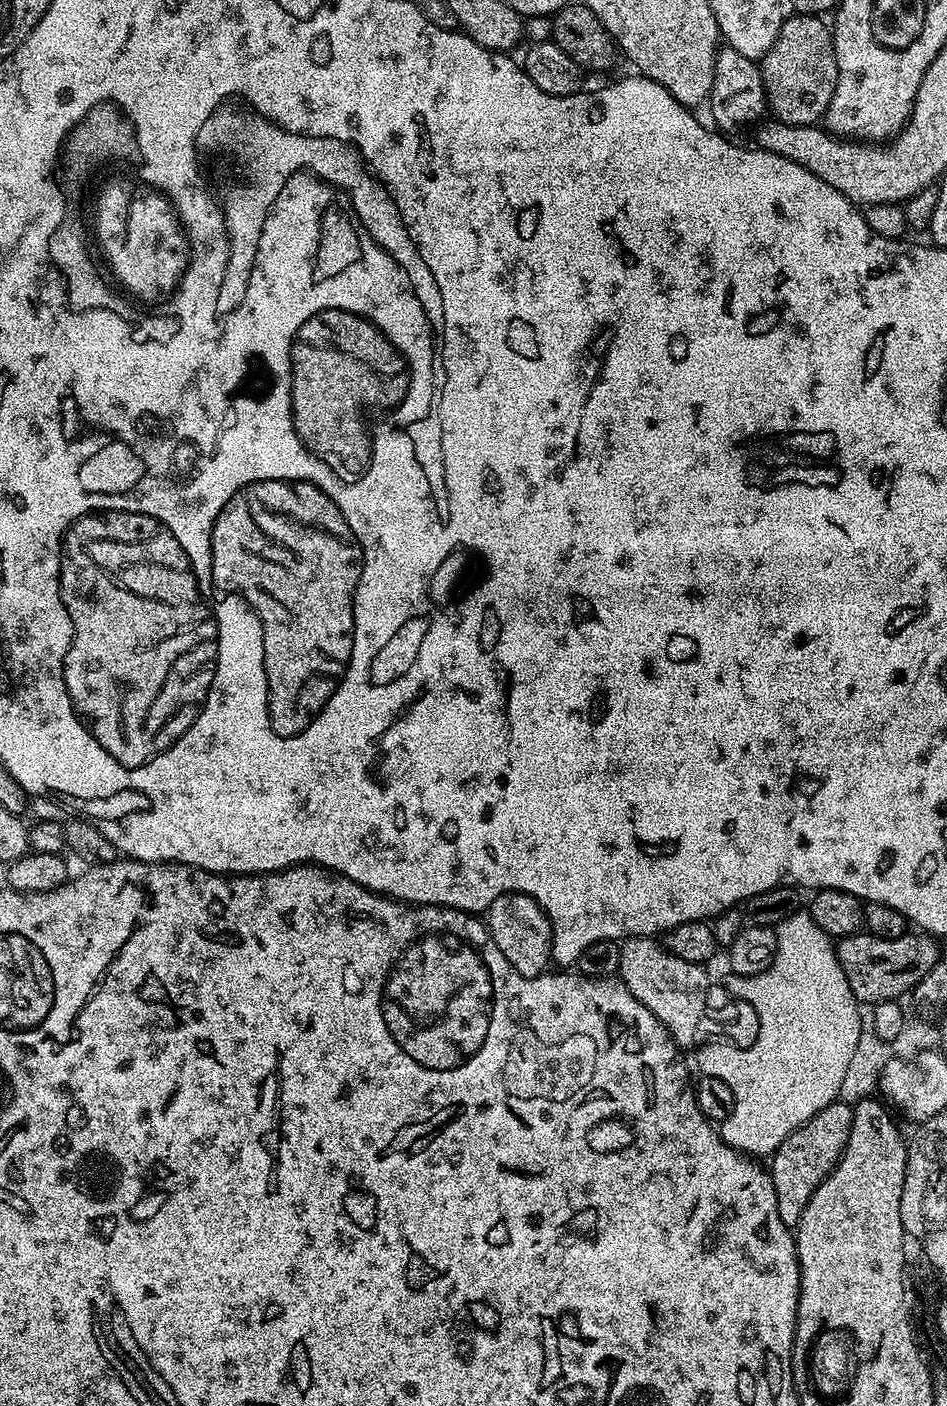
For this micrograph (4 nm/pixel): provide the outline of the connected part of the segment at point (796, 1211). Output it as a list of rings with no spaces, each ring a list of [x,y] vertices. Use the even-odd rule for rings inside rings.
[[[837,1098],[830,1106],[818,1110],[814,1118],[791,1132],[786,1142],[779,1144],[770,1157],[774,1198],[778,1198],[778,1218],[782,1218],[790,1230],[795,1229],[796,1223],[802,1218],[802,1210],[806,1210],[806,1202],[810,1202],[814,1190],[822,1186],[844,1154],[844,1147],[850,1138],[853,1105],[843,1104],[842,1101]]]

